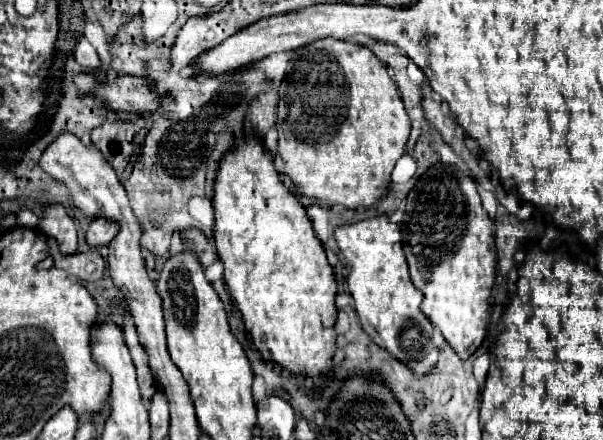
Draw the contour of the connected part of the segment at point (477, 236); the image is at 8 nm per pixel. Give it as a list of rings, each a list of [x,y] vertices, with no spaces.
[[[433,164],[417,178],[417,184],[407,194],[407,212],[401,222],[401,236],[411,280],[423,292],[421,310],[441,330],[443,338],[455,348],[455,352],[463,360],[469,358],[485,338],[489,324],[487,308],[497,266],[493,220],[483,210],[477,182],[469,174],[463,174],[455,164]]]

